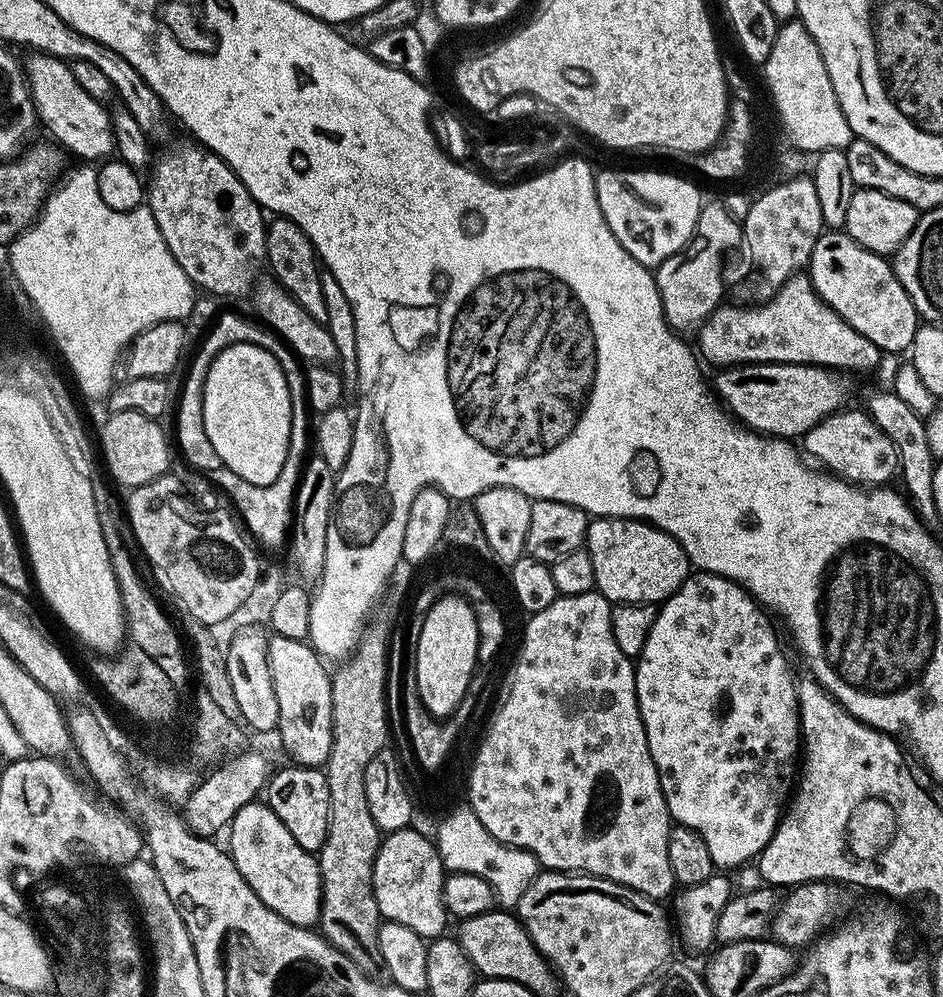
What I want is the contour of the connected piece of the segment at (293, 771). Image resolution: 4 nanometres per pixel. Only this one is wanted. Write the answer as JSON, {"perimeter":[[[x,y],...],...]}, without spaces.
{"perimeter":[[[291,766],[273,771],[266,785],[266,803],[274,814],[294,834],[294,842],[313,854],[326,842],[330,818],[330,786],[328,777],[316,766]]]}

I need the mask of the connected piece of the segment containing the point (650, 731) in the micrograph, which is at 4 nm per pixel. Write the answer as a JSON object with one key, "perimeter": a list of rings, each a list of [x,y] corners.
{"perimeter":[[[697,571],[689,575],[684,585],[674,595],[659,605],[654,626],[650,626],[650,634],[634,664],[638,710],[642,714],[650,754],[654,758],[656,769],[660,772],[660,785],[664,791],[664,800],[668,803],[669,817],[679,827],[694,830],[704,839],[706,850],[710,850],[713,865],[720,870],[736,868],[747,860],[755,861],[759,857],[760,851],[768,845],[770,838],[776,833],[776,826],[789,803],[790,793],[798,776],[802,737],[800,709],[796,707],[796,680],[788,669],[788,660],[784,657],[779,642],[776,641],[776,632],[768,625],[764,614],[766,614],[765,609],[736,581],[728,580],[724,576],[715,576],[712,572]]]}

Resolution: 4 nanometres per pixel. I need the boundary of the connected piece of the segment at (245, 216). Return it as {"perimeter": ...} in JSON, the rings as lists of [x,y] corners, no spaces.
{"perimeter":[[[190,138],[184,139],[164,151],[151,165],[152,181],[146,184],[146,206],[154,214],[154,222],[158,222],[158,230],[170,254],[174,255],[195,287],[220,296],[238,296],[251,289],[256,265],[262,264],[266,258],[267,221],[264,210],[224,159],[218,158],[204,145]]]}

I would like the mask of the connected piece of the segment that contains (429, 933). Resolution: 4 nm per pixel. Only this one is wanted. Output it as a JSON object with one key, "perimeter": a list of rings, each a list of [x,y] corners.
{"perimeter":[[[409,826],[406,828],[399,828],[396,832],[389,832],[380,841],[380,849],[376,851],[376,857],[374,858],[374,870],[372,871],[372,889],[374,890],[374,898],[378,902],[378,910],[381,917],[385,921],[401,924],[402,926],[410,926],[410,930],[414,930],[418,935],[425,938],[436,938],[441,935],[445,930],[444,920],[446,921],[446,909],[444,907],[444,878],[446,875],[446,869],[444,863],[440,861],[440,852],[436,848],[435,843],[431,839],[428,840],[420,832],[415,832],[415,827]]]}

